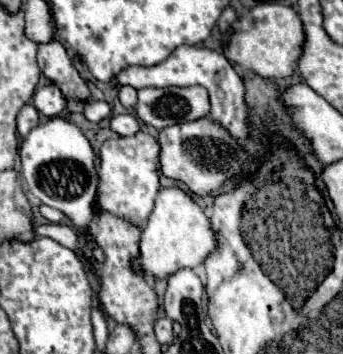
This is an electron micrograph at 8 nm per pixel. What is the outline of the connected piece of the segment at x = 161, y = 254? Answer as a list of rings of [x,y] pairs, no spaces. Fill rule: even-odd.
[[[179,186],[159,190],[155,208],[141,232],[141,256],[135,264],[155,278],[167,278],[179,268],[197,268],[217,248],[217,238],[201,206]]]

